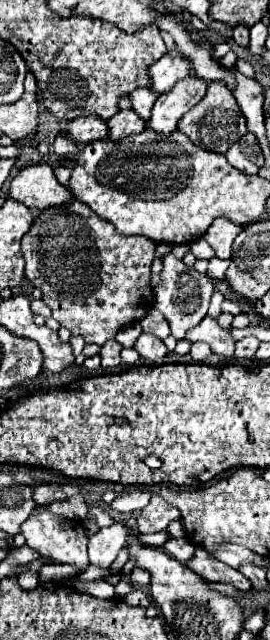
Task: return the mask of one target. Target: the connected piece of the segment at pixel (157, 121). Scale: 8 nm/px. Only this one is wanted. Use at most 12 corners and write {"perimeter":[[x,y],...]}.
{"perimeter":[[178,80],[156,100],[148,126],[174,132],[178,120],[204,98],[208,84]]}

